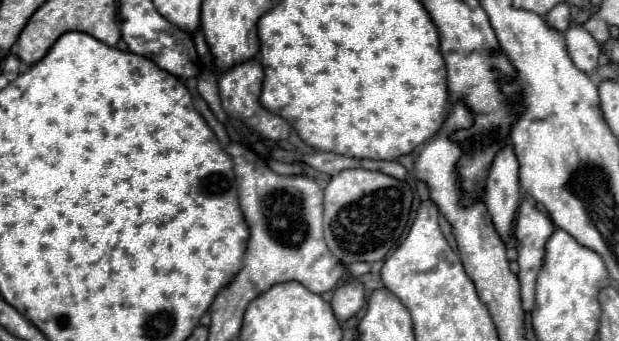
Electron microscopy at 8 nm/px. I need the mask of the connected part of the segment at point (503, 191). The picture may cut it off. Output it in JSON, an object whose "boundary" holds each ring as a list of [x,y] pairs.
{"boundary":[[[503,143],[489,167],[483,193],[483,201],[489,209],[495,229],[503,239],[509,237],[513,217],[517,213],[517,201],[521,201],[521,197],[523,193],[519,187],[519,163],[511,143]]]}

